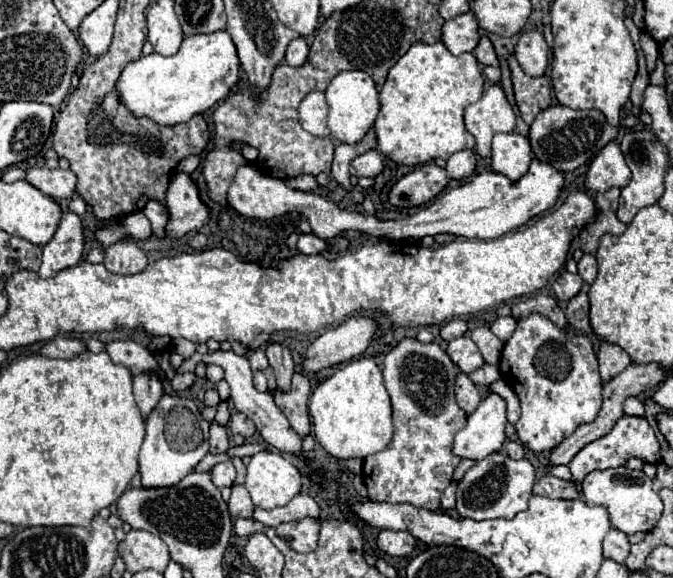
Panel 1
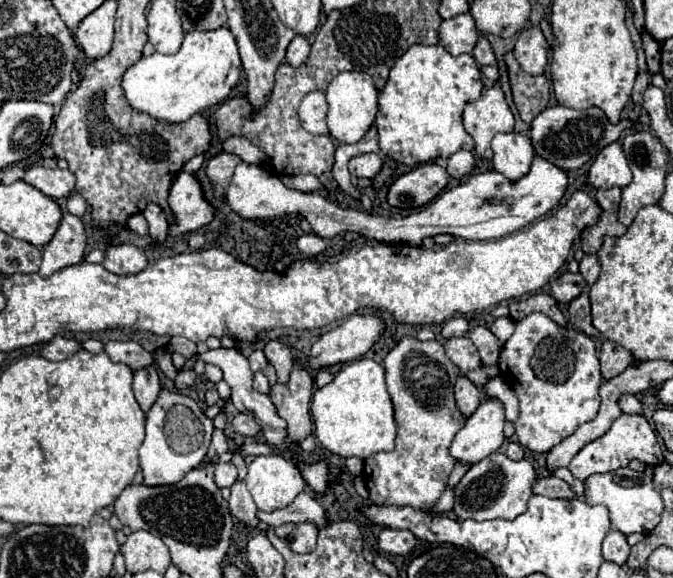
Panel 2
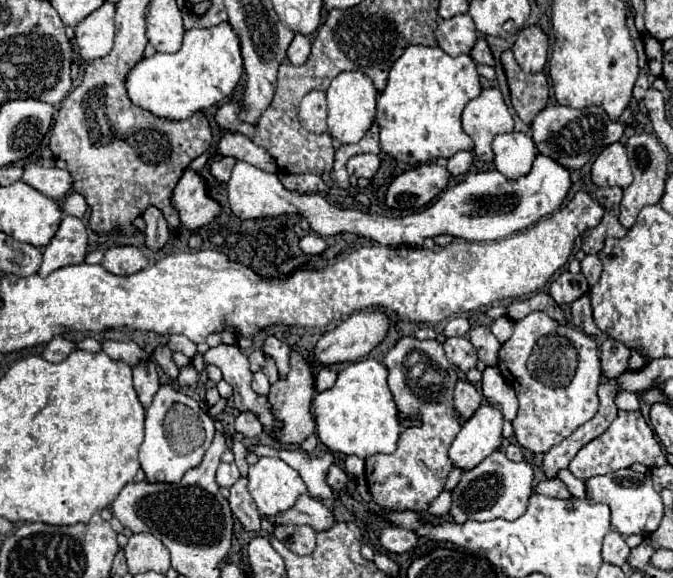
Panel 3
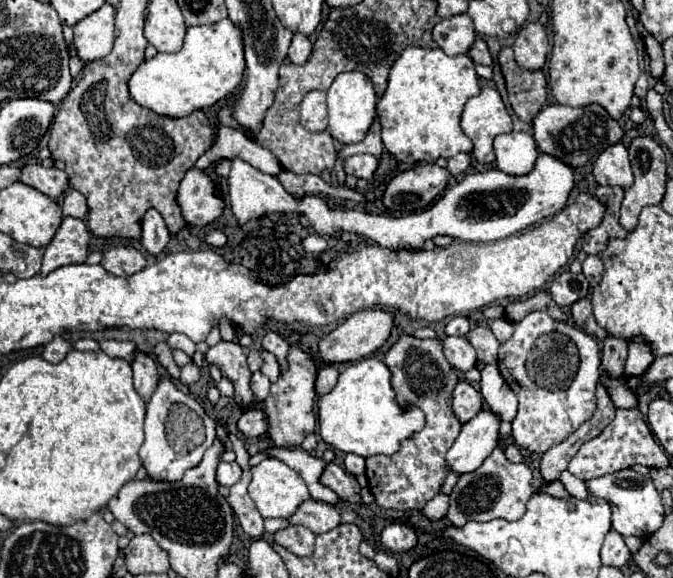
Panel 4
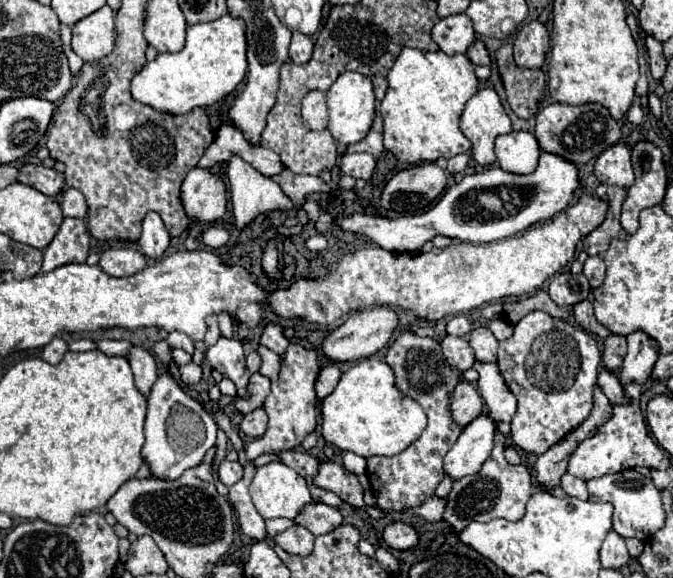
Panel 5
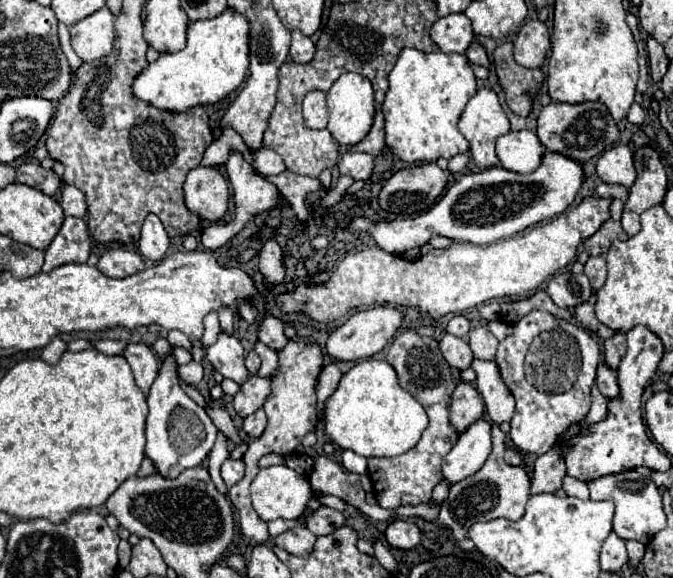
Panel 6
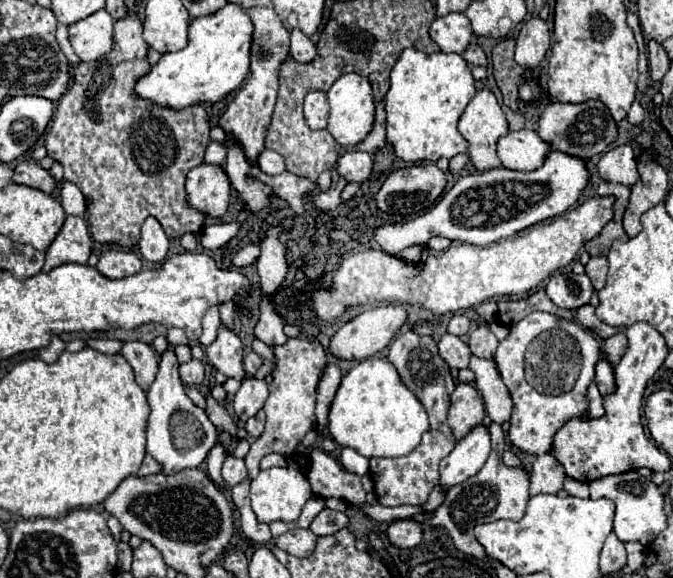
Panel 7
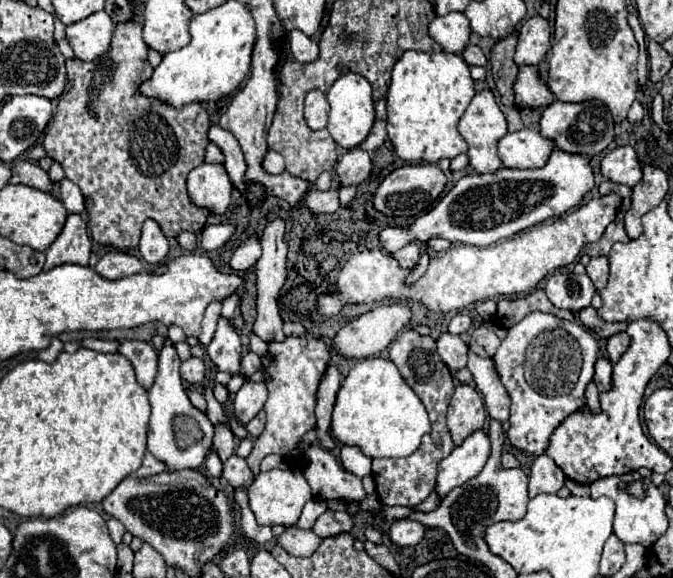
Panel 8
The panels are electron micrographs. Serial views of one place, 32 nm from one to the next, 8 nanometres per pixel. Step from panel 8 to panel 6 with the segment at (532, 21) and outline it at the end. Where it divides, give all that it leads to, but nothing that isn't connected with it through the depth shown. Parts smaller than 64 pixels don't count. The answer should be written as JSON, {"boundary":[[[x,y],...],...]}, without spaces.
{"boundary":[[[528,20],[514,40],[514,60],[524,68],[542,66],[550,48],[550,34],[544,22]]]}

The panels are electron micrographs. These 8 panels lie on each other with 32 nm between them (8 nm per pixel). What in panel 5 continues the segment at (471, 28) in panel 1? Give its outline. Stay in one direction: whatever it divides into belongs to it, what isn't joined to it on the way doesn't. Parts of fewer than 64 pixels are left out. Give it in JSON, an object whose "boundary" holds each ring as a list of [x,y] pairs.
{"boundary":[[[454,14],[454,16],[442,18],[432,28],[432,40],[448,56],[466,54],[466,50],[474,42],[474,38],[476,38],[476,34],[472,28],[472,20],[466,14]]]}

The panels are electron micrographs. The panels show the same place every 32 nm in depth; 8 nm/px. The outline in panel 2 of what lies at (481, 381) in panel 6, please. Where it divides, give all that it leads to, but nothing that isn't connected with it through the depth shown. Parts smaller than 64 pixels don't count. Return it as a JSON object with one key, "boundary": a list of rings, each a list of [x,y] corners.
{"boundary":[[[492,378],[492,380],[486,384],[486,394],[498,398],[498,400],[504,404],[506,420],[516,422],[518,412],[520,412],[520,408],[518,408],[518,398],[516,398],[514,390],[512,390],[502,378]]]}

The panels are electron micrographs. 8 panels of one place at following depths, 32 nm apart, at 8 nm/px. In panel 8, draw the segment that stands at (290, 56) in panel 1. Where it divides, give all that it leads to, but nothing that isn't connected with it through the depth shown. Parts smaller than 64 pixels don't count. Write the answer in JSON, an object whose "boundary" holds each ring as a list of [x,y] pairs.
{"boundary":[[[292,30],[288,36],[288,48],[294,60],[298,62],[314,62],[318,58],[318,44],[302,34],[300,30]]]}

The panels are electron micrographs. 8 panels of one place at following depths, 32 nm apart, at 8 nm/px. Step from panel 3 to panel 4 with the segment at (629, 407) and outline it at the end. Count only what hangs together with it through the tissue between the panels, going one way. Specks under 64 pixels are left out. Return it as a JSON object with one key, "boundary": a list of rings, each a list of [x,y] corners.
{"boundary":[[[602,374],[602,384],[608,388],[610,398],[616,404],[616,408],[636,408],[638,406],[636,396],[618,378],[608,378],[606,374]]]}

